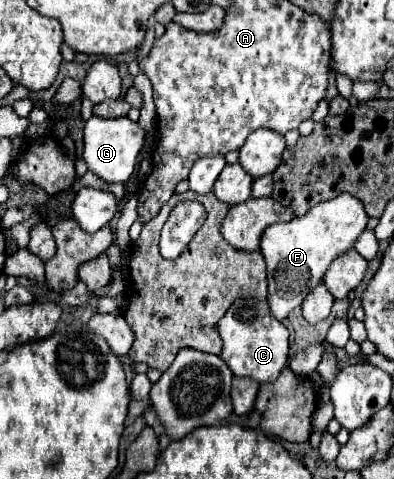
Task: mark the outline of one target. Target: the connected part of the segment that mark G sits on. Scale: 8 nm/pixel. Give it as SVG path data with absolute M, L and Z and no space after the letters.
M91 116L85 122L85 132L83 132L83 160L87 168L107 184L127 182L135 170L137 156L143 148L143 138L145 134L139 128L139 124L131 122L127 116L123 118Z

